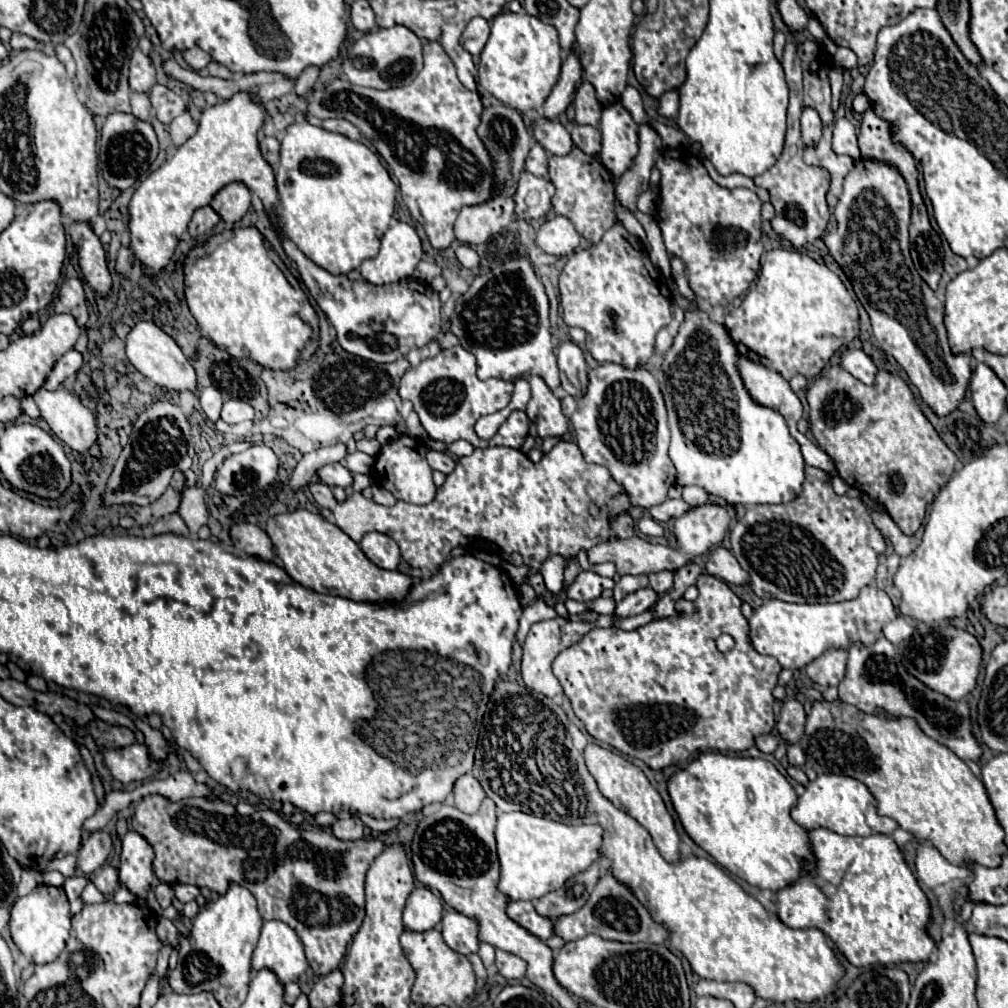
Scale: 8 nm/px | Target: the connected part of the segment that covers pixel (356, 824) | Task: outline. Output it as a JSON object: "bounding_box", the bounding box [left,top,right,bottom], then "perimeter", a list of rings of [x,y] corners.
{"bounding_box":[332,819,362,841],"perimeter":[[[334,819],[332,833],[342,841],[356,841],[362,839],[362,821],[356,819]]]}

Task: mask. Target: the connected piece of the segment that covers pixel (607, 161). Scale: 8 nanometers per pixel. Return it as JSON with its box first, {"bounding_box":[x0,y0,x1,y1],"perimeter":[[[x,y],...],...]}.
{"bounding_box":[600,103,638,177],"perimeter":[[[622,103],[604,107],[600,119],[602,133],[602,153],[600,159],[604,167],[620,177],[638,153],[638,125]]]}

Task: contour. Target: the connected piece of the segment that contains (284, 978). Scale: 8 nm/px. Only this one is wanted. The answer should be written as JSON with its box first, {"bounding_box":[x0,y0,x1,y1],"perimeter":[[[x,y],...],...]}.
{"bounding_box":[252,921,306,985],"perimeter":[[[266,921],[252,955],[252,971],[270,969],[282,985],[294,983],[306,973],[302,941],[296,931],[282,921]]]}

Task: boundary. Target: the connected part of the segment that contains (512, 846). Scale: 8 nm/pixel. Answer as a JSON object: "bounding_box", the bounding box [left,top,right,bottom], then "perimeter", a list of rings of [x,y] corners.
{"bounding_box":[496,811,602,901],"perimeter":[[[498,811],[496,843],[500,859],[498,889],[510,899],[532,901],[560,889],[570,877],[588,869],[600,855],[602,829],[598,825],[562,825],[526,813]]]}

